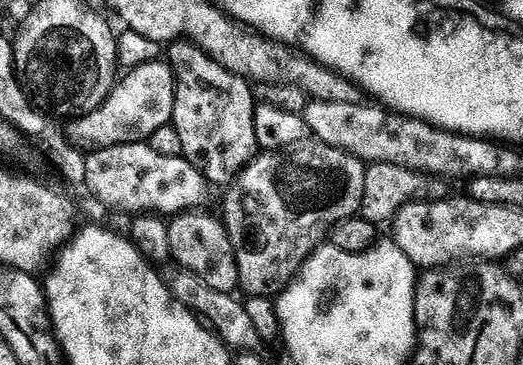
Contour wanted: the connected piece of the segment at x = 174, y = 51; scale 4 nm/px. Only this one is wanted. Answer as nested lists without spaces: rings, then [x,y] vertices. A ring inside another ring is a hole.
[[[174,40],[167,46],[166,51],[168,51],[166,61],[175,73],[176,94],[170,125],[171,128],[176,128],[176,137],[180,140],[179,152],[213,186],[227,186],[236,180],[237,175],[251,163],[258,152],[254,131],[255,109],[258,102],[253,93],[253,86],[248,79],[222,67],[221,63],[204,53],[192,41]]]

